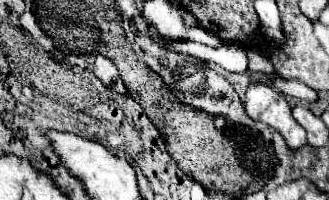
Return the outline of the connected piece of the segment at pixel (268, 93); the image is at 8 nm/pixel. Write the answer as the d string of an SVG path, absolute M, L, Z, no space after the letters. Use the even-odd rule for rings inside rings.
M250 85L246 91L244 107L250 119L266 123L280 131L290 149L297 150L306 144L306 131L294 121L288 101L270 85Z

